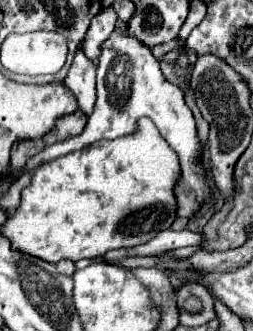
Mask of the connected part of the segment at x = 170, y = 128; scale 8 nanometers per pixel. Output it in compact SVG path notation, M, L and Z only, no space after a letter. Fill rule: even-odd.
M113 31L111 37L103 43L103 51L101 51L99 65L97 65L97 101L95 101L93 113L87 119L83 133L43 149L39 155L27 161L27 165L19 171L19 175L23 175L25 171L35 171L43 163L53 161L71 151L79 151L87 145L93 145L95 141L131 135L137 129L139 117L149 117L151 121L155 121L159 133L167 139L171 149L179 155L181 177L175 185L177 217L185 217L185 219L197 217L203 201L213 199L215 187L209 185L209 177L207 177L209 169L203 163L203 151L201 151L201 141L197 137L195 117L191 109L185 105L183 91L177 85L165 81L159 61L153 57L149 47L145 47L135 37L119 35L117 31Z

